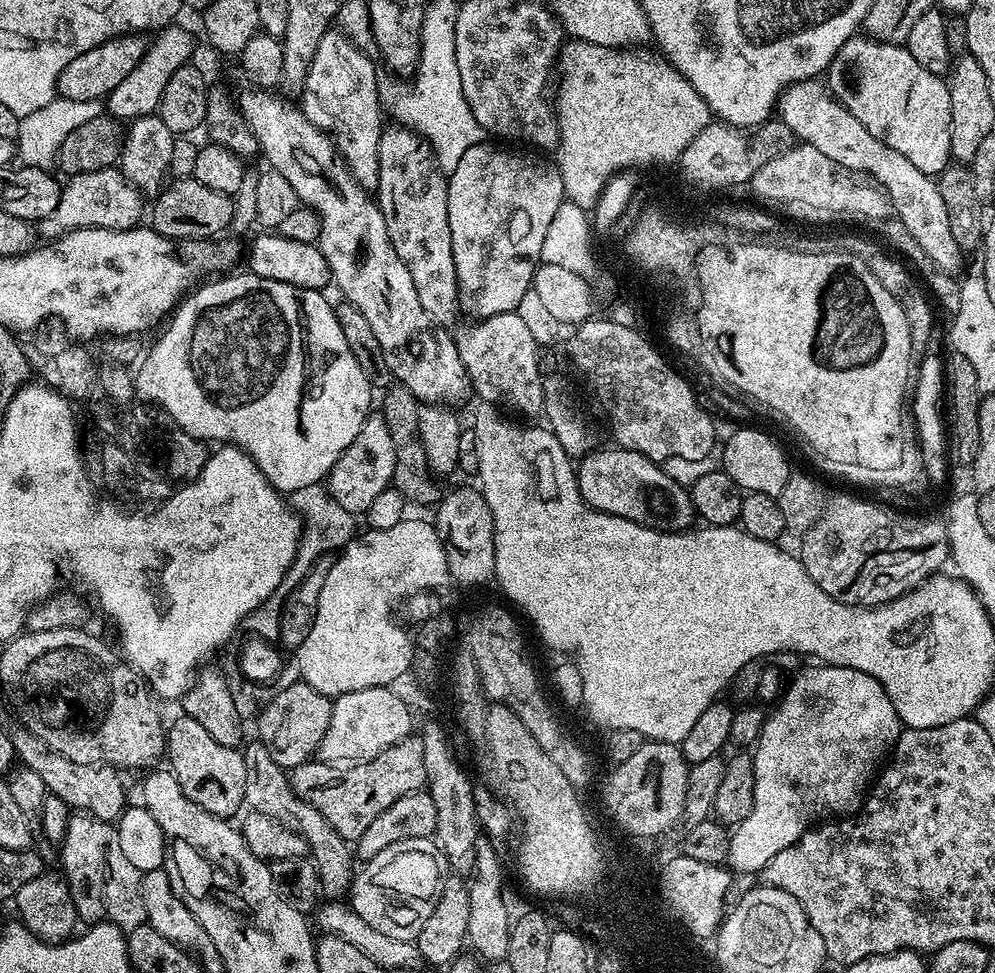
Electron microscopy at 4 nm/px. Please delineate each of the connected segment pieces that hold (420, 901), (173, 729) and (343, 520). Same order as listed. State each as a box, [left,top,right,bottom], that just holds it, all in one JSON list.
[[350,839,446,941],[166,714,246,818],[242,483,358,644]]

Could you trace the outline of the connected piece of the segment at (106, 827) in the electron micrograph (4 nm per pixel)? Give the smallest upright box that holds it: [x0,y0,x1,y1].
[59,814,148,930]

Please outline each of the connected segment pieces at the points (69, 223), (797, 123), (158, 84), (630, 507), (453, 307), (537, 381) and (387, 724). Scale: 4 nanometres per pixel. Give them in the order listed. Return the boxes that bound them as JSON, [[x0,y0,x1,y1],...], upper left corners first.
[[38,167,146,241],[774,79,962,274],[105,24,192,122],[574,446,697,532],[374,126,460,326],[452,312,546,417],[319,687,414,766]]

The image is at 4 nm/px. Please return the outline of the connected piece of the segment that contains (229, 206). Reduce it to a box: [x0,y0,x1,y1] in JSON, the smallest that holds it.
[150,178,234,242]

